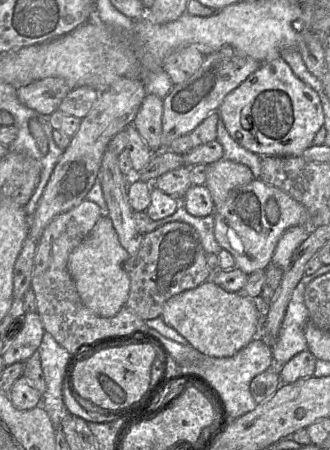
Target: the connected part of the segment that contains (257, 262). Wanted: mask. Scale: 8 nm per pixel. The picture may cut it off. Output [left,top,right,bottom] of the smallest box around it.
[214,179,309,275]

